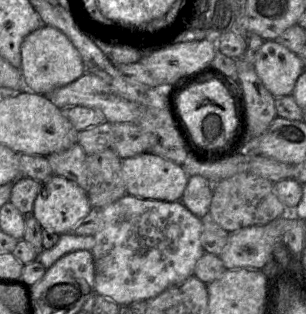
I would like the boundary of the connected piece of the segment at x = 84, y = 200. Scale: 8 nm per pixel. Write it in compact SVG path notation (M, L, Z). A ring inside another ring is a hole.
M52 175L42 183L31 214L43 229L63 235L72 232L91 209L86 190L69 179Z

